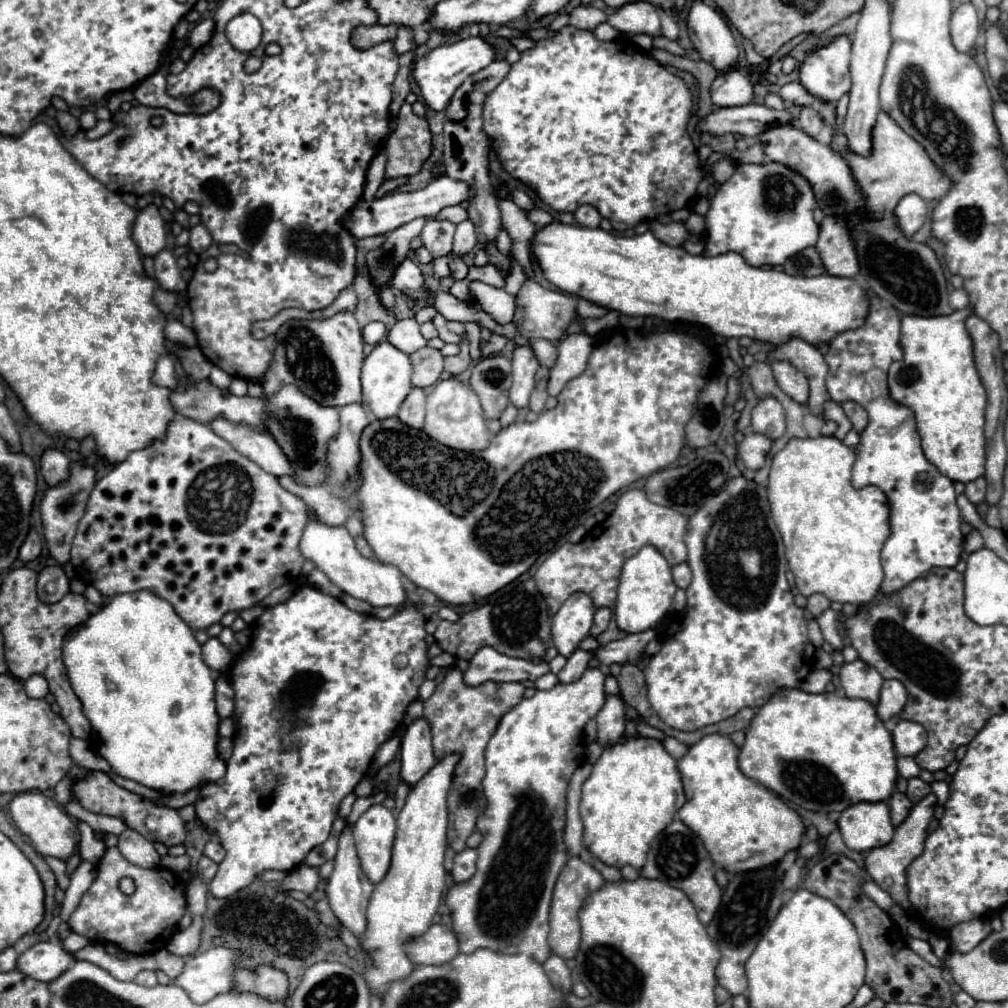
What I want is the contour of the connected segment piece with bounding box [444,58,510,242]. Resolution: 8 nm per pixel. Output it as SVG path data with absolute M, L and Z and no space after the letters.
M504 58L494 60L490 66L478 70L470 78L458 86L454 92L450 104L446 106L446 118L444 118L444 172L450 178L462 180L470 184L470 200L468 200L468 218L476 226L478 242L492 242L496 240L498 232L502 230L500 222L500 210L498 210L497 199L492 194L490 184L490 150L492 150L492 138L484 132L482 124L482 112L484 102L488 94L506 78L510 72L510 62Z

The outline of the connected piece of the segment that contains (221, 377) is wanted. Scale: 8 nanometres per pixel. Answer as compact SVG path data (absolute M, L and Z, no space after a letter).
M214 366L214 368L212 368L212 372L210 372L210 382L212 382L212 384L216 384L218 388L222 388L222 392L224 392L224 394L228 394L230 380L232 380L232 376L228 376L224 370L220 370L218 366Z

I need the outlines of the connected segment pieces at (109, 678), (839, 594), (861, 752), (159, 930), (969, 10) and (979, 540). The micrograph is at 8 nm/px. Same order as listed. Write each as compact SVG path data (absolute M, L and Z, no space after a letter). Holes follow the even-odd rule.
M148 590L118 594L106 600L100 612L66 634L64 664L74 692L82 698L84 714L98 736L98 752L114 774L170 794L184 794L210 782L222 782L226 762L218 752L220 716L214 698L216 682L212 670L202 660L202 648L190 626L168 602L162 602L162 598Z
M834 436L818 438L792 438L774 458L768 478L768 500L772 518L782 534L786 546L788 566L796 576L800 594L826 594L832 602L868 604L880 590L884 572L880 566L880 550L890 534L888 502L878 486L854 488L850 472L856 462L854 446L842 444Z
M782 688L756 712L738 756L740 770L804 810L842 812L854 802L888 800L898 772L890 732L866 700Z
M108 848L98 864L98 878L92 882L88 892L82 896L78 908L72 912L68 924L74 932L86 936L92 942L112 942L130 954L146 954L164 948L178 920L186 912L184 884L176 878L174 872L164 868L164 876L158 870L138 868L126 858L122 858L118 848ZM130 876L136 882L136 892L124 896L118 890L118 880Z
M962 2L950 20L950 34L952 34L952 42L960 52L970 52L976 36L980 30L980 20L976 14L976 8L970 2Z
M974 528L974 530L966 536L966 540L964 540L964 550L970 554L970 550L978 550L978 546L984 546L984 538L982 538L982 534Z

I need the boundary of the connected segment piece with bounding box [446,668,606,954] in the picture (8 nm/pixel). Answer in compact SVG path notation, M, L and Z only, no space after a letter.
M588 668L578 682L556 684L552 690L536 690L532 698L524 698L500 720L496 734L490 738L486 748L486 776L482 782L488 808L476 826L476 830L486 834L478 846L478 870L468 882L454 884L446 898L446 904L452 910L452 928L458 936L460 952L472 954L478 948L496 950L498 944L498 952L506 954L506 946L518 946L530 930L548 930L552 890L568 860L562 838L566 810L564 794L572 772L584 762L582 730L604 706L604 682L606 676L598 668Z

